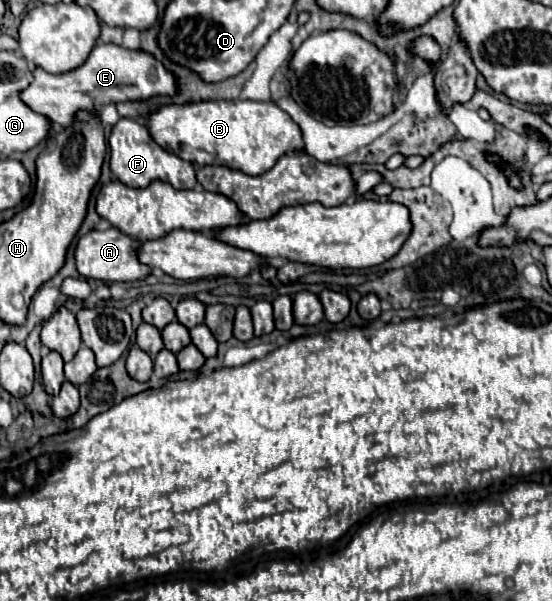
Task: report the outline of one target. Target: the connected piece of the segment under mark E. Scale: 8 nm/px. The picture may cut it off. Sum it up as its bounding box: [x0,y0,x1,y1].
[21,44,177,126]

